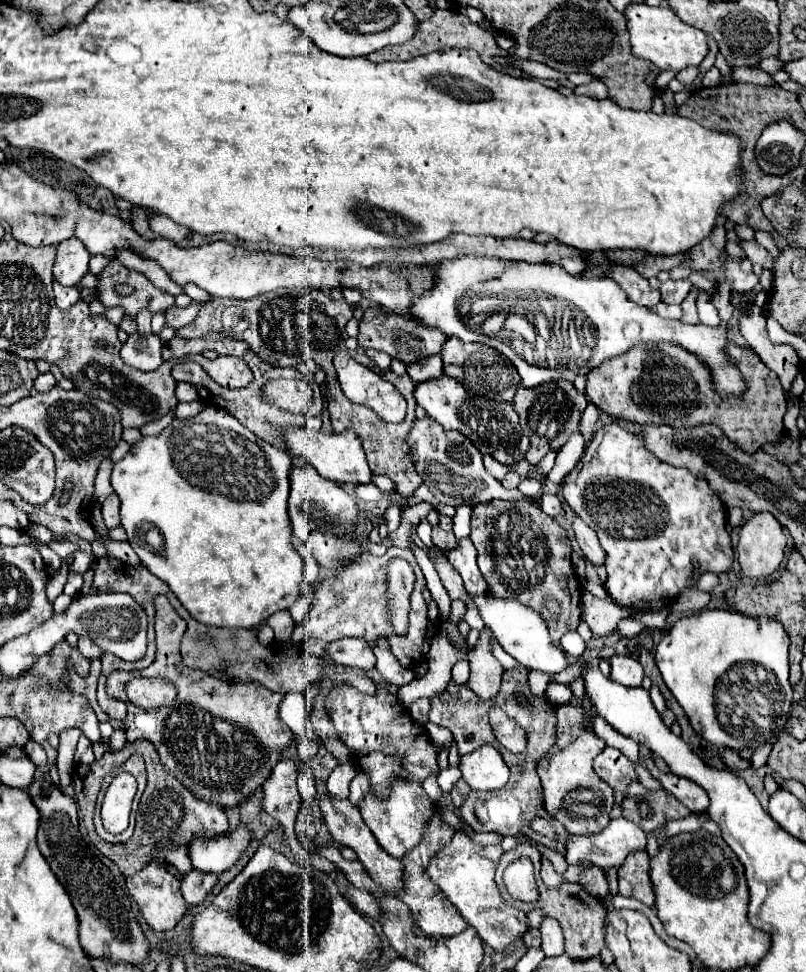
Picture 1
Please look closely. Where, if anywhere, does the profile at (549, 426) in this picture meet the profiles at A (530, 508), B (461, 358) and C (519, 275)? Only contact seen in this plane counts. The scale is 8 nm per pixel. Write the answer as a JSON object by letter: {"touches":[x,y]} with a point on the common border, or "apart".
{"A":"apart","B":{"touches":[515,392]},"C":{"touches":[545,383]}}

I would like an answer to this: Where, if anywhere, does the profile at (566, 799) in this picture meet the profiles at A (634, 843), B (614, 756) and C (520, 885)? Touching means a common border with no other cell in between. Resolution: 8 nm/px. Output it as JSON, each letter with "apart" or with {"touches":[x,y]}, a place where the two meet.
{"A":{"touches":[590,833]},"B":{"touches":[597,773]},"C":"apart"}

